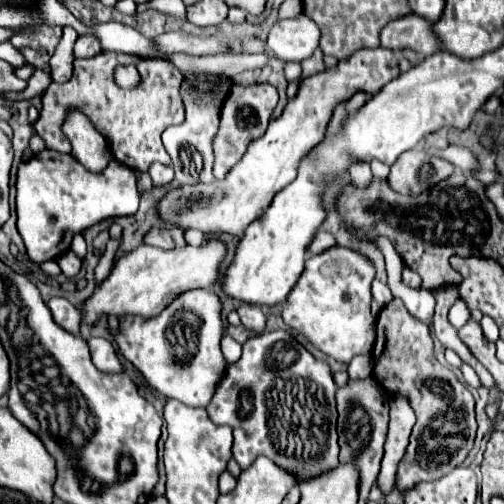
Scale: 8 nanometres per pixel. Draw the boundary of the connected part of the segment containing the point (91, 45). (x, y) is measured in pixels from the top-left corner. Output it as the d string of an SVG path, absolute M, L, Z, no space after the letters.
M77 37L75 47L73 47L73 55L75 59L85 59L85 57L93 57L101 53L101 45L95 37Z

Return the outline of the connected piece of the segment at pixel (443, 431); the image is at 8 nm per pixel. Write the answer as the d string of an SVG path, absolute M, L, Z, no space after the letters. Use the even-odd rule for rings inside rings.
M397 297L391 303L387 303L377 315L377 341L373 347L373 363L375 363L373 367L375 381L385 391L395 391L397 395L405 397L417 415L417 423L411 433L411 443L403 455L403 461L399 461L397 489L407 489L407 485L417 485L421 481L435 481L453 471L455 467L459 467L467 459L475 441L475 431L477 431L475 399L449 369L439 365L439 361L433 355L431 331L421 321L415 321L407 313L403 301Z

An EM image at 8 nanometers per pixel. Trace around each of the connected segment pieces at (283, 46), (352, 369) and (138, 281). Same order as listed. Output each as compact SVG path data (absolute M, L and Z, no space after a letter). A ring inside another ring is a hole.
M305 15L277 21L267 35L267 49L281 61L303 61L319 45L319 29Z
M357 355L351 359L349 363L349 369L347 369L349 377L355 381L355 379L367 379L371 377L371 357L367 355Z
M205 241L201 249L187 245L185 249L165 251L151 245L141 245L117 259L109 277L95 287L95 291L79 305L85 325L97 325L101 317L113 315L115 319L127 315L139 315L143 319L159 315L179 293L199 287L213 287L219 273L219 261L225 255L221 241Z

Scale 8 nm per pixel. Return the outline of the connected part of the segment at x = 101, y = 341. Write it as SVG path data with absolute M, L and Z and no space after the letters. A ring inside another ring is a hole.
M91 337L87 343L91 349L91 359L99 367L99 371L105 371L105 373L121 373L123 371L123 365L121 365L111 341L101 337Z

